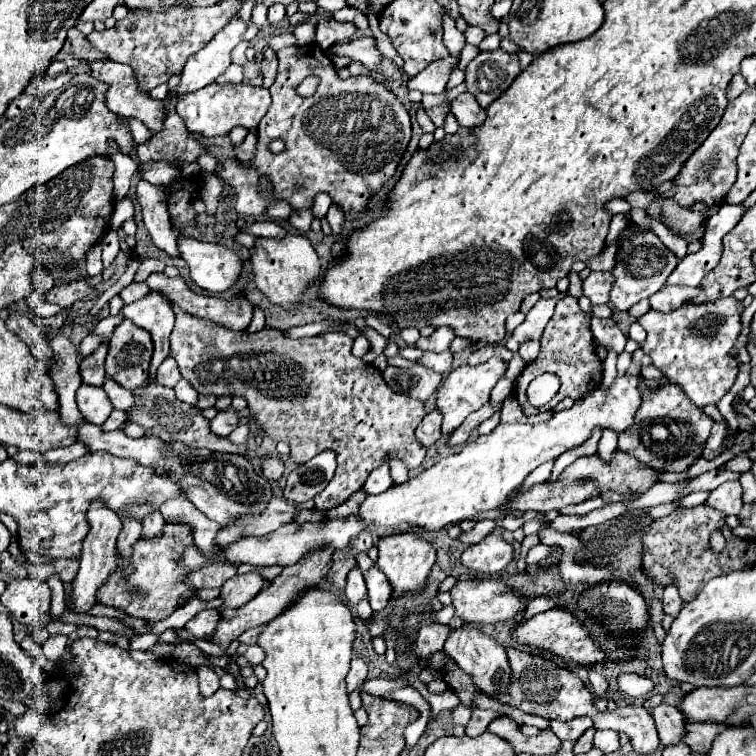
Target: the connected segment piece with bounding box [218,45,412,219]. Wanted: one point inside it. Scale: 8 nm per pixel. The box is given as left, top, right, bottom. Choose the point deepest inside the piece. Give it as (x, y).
(347, 140)

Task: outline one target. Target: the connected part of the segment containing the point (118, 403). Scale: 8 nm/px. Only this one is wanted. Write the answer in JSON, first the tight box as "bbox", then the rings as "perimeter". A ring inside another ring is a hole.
{"bbox":[102,379,134,411],"perimeter":[[[106,379],[104,385],[102,385],[114,405],[114,409],[120,409],[120,411],[128,411],[132,407],[132,401],[134,401],[134,393],[130,389],[124,389],[120,387],[118,383],[114,383],[112,379]]]}

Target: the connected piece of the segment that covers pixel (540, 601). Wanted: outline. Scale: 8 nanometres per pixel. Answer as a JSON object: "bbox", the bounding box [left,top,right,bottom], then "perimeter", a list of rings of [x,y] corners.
{"bbox":[526,595,558,619],"perimeter":[[[546,595],[536,597],[536,599],[532,599],[532,601],[528,603],[526,617],[530,619],[530,617],[534,617],[534,615],[538,615],[538,613],[542,613],[542,611],[548,611],[548,609],[552,609],[552,607],[558,607],[558,601],[554,601],[552,597],[546,597]]]}

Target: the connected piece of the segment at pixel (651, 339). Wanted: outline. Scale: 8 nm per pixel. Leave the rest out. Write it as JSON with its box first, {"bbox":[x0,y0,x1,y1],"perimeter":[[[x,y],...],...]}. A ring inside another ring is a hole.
{"bbox":[638,297,742,409],"perimeter":[[[734,297],[704,305],[688,303],[672,313],[648,311],[638,319],[648,333],[646,341],[642,343],[642,351],[650,355],[652,363],[662,371],[662,375],[672,383],[678,383],[700,409],[718,403],[732,389],[736,375],[740,373],[740,361],[732,359],[728,351],[742,331],[742,311],[742,301],[736,301]]]}

